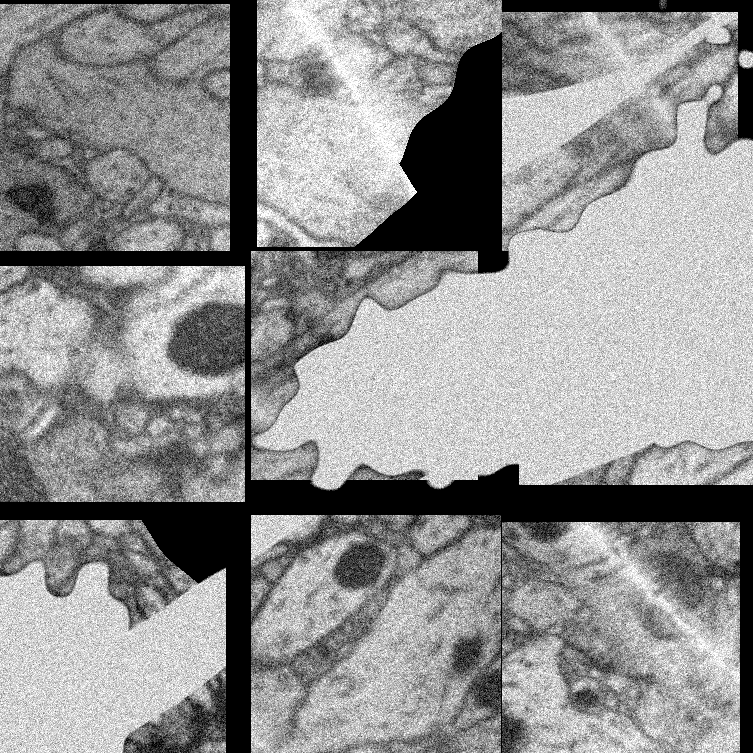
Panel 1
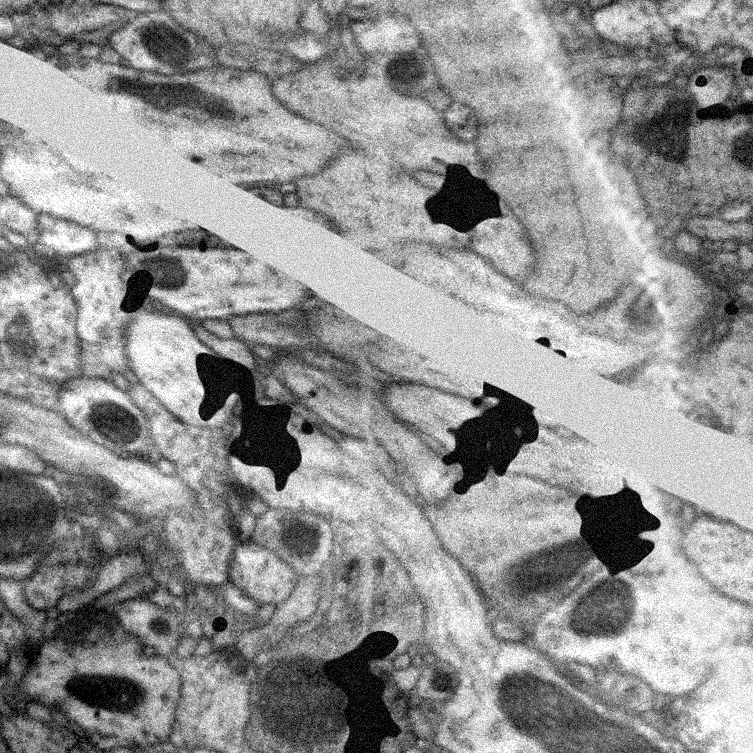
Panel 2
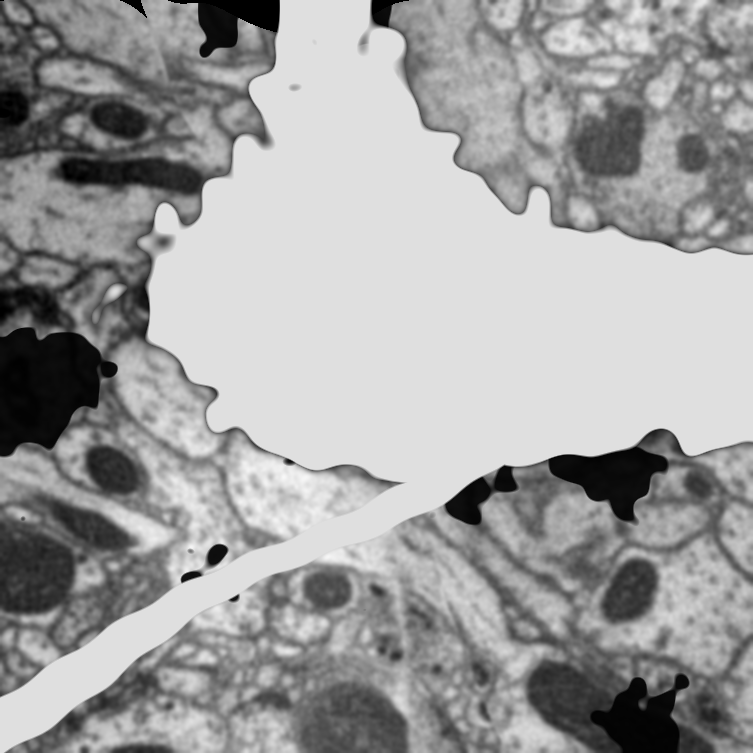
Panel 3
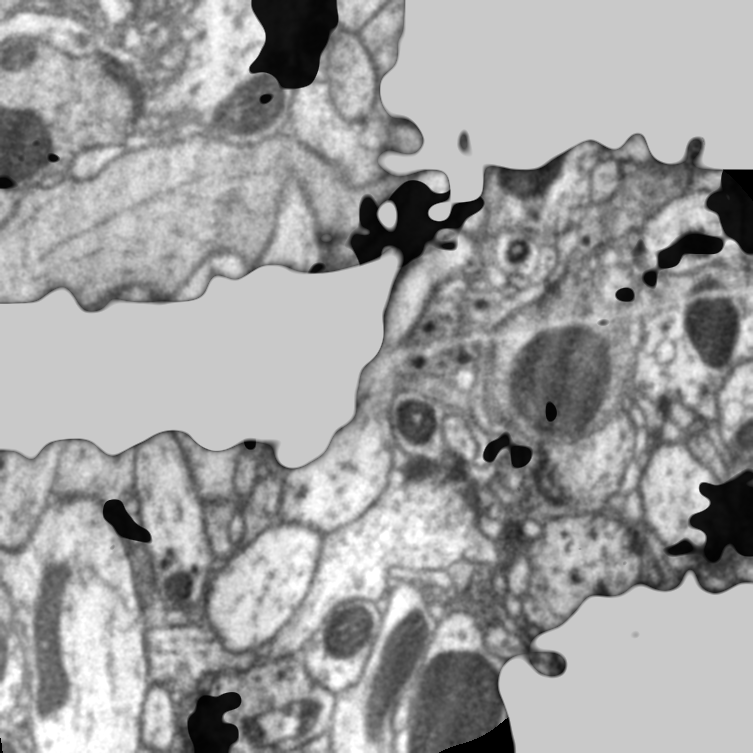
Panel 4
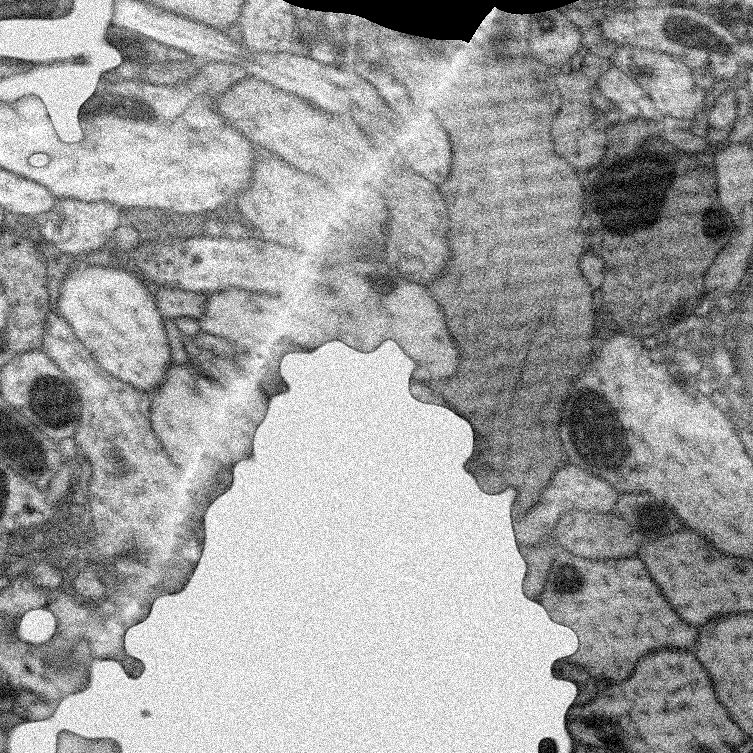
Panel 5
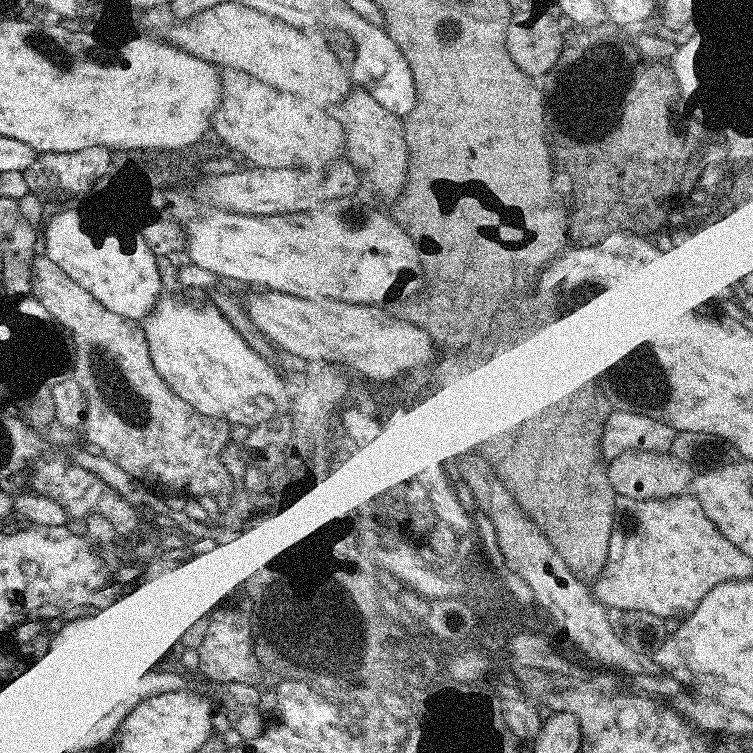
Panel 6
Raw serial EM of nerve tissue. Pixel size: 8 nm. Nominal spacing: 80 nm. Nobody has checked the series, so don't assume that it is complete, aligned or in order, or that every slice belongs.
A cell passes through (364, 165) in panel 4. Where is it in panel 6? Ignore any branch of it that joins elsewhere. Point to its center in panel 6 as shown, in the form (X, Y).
(624, 431)

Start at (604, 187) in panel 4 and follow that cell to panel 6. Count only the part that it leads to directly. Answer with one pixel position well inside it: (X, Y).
(523, 716)

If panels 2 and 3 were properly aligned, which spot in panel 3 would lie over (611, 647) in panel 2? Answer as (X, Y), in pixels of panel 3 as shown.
(643, 636)

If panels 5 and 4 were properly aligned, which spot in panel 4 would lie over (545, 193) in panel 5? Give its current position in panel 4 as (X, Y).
(35, 228)

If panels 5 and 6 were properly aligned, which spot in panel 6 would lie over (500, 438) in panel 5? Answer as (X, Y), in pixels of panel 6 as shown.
(507, 340)

